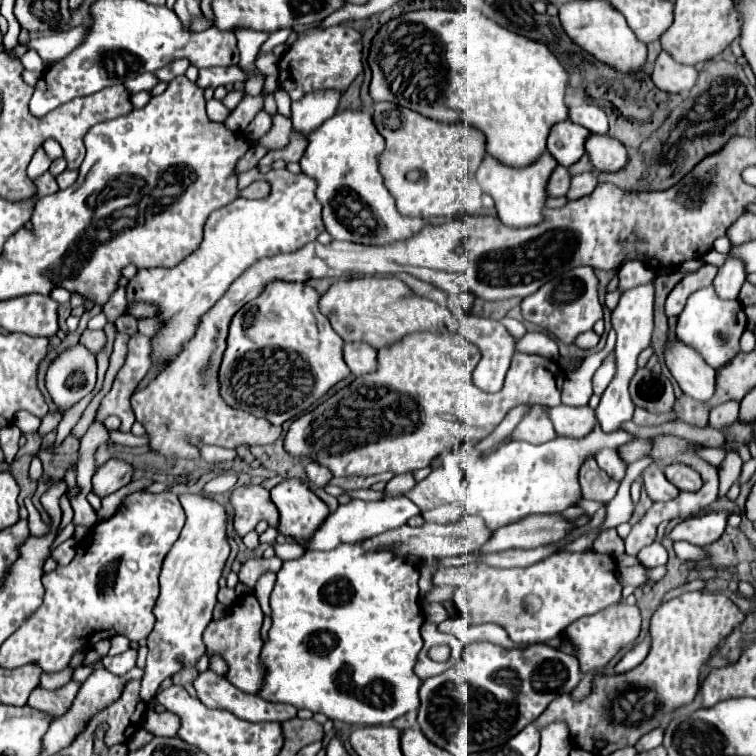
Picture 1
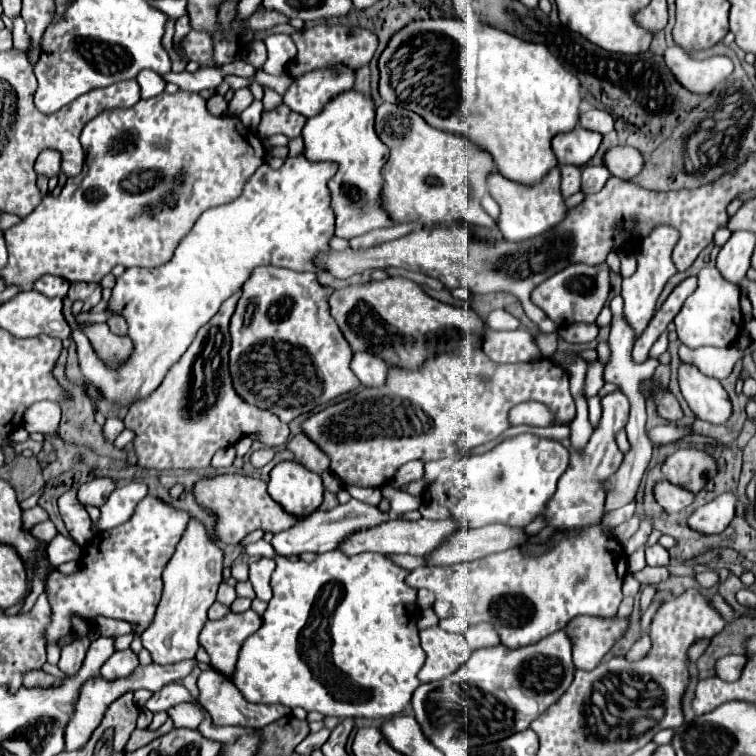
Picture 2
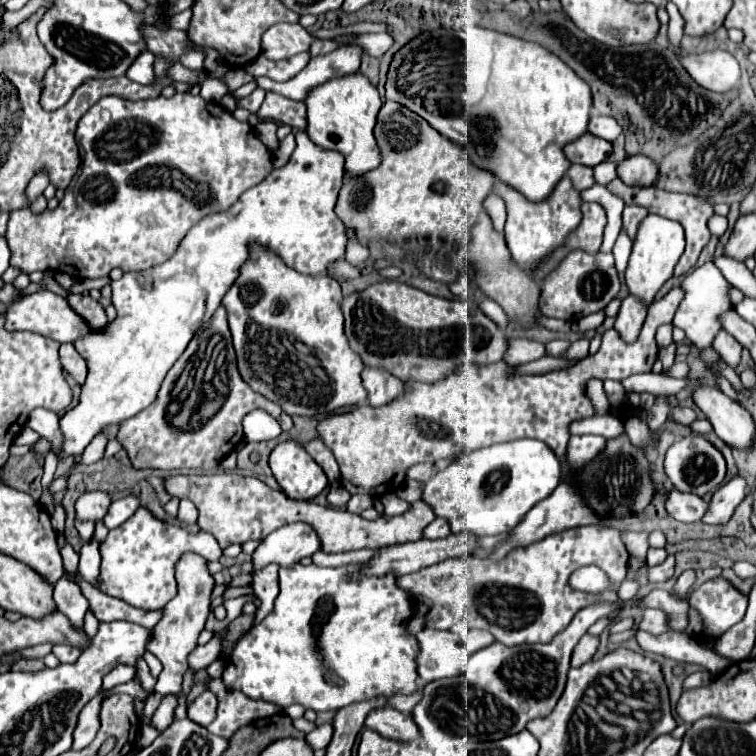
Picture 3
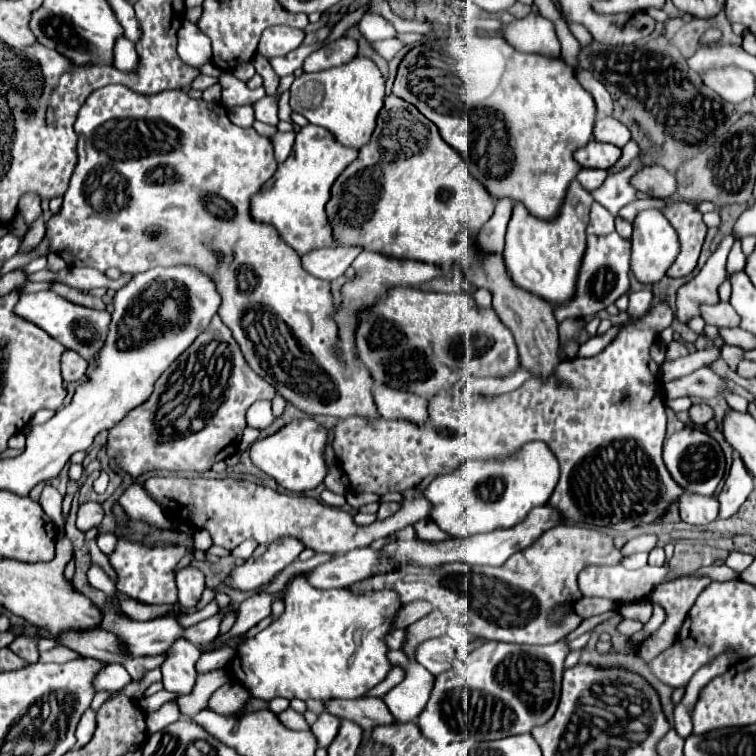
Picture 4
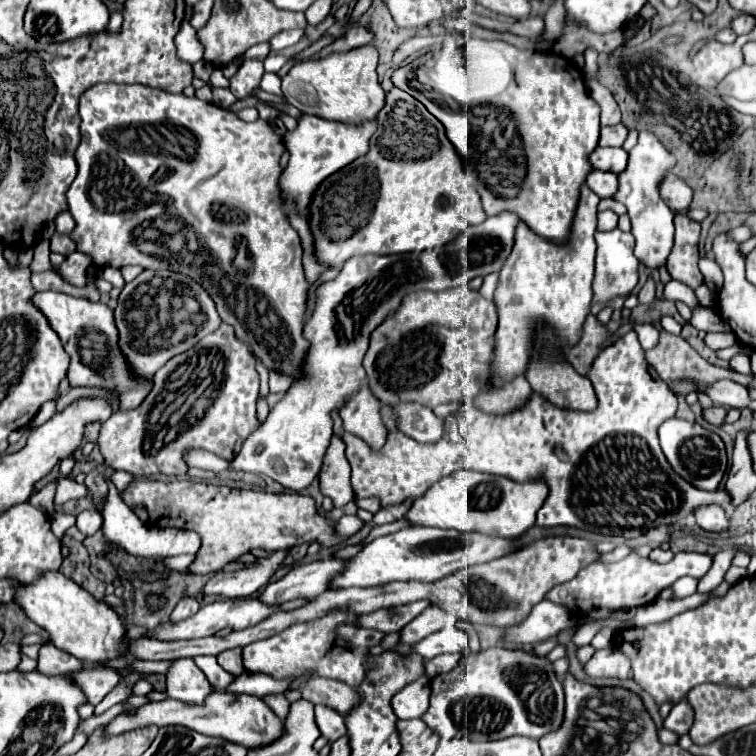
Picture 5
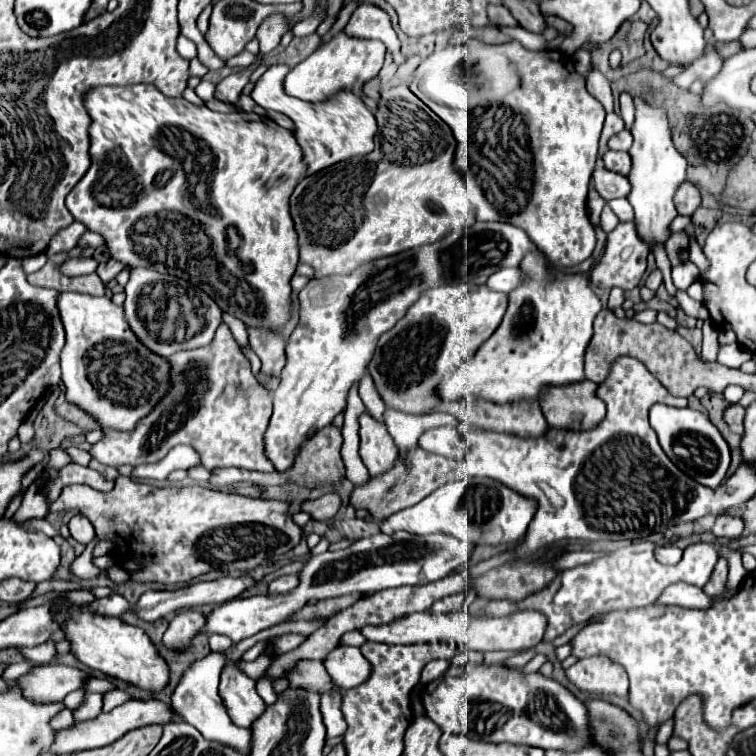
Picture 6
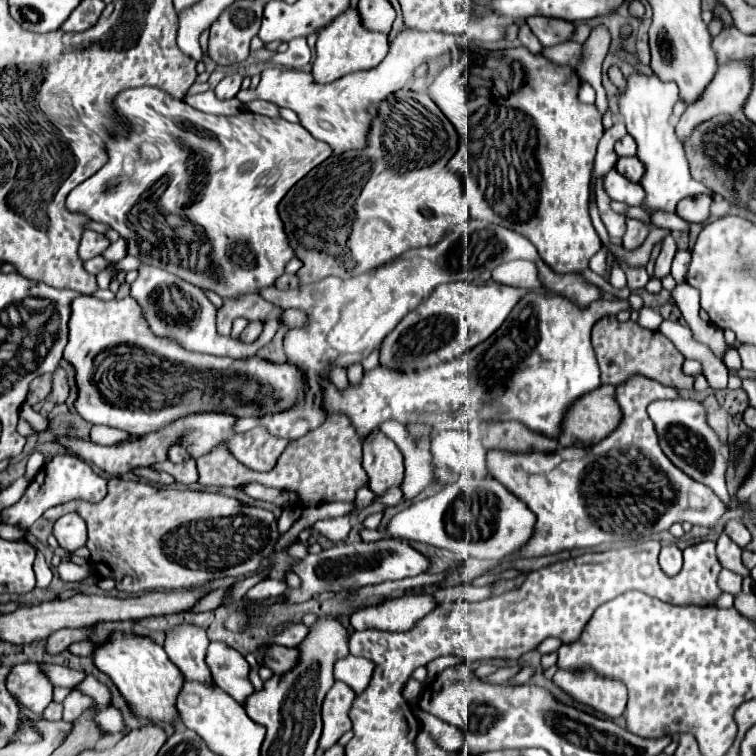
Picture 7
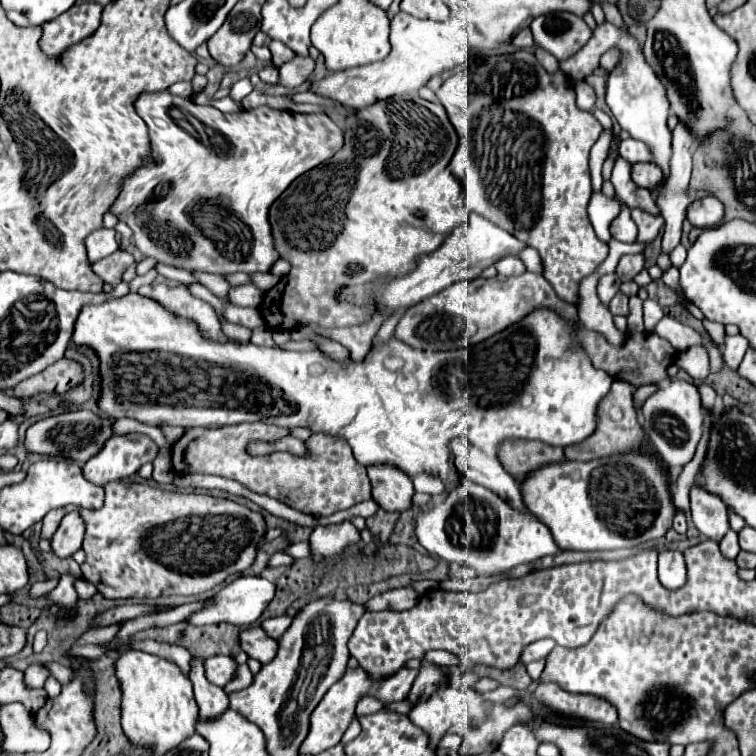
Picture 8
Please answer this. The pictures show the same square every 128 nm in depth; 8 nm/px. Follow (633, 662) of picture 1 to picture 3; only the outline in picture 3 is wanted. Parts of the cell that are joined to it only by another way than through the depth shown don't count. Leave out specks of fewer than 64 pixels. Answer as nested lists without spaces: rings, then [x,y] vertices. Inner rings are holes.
[[[638,630],[636,640],[644,652],[659,654],[678,662],[702,664],[713,675],[722,673],[732,664],[728,658],[718,656],[712,648],[698,644],[692,638],[686,638],[686,634],[672,632],[656,638],[644,630]]]

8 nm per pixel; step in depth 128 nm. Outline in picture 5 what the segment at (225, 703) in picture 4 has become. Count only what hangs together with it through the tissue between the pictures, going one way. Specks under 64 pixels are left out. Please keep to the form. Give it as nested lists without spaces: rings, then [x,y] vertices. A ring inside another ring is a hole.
[[[244,672],[242,676],[238,676],[226,688],[226,692],[232,692],[232,694],[250,694],[250,696],[264,698],[264,696],[270,696],[270,694],[282,694],[288,688],[288,684],[290,684],[290,680],[286,680],[286,682],[284,680],[272,680],[266,674]]]

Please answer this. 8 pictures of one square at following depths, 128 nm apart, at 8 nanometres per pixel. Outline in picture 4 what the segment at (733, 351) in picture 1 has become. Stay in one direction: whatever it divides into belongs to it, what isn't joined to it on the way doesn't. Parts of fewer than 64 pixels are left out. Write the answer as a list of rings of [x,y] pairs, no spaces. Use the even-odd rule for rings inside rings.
[[[726,236],[700,272],[678,288],[676,318],[682,324],[688,324],[692,318],[700,316],[702,304],[718,304],[718,286],[726,280],[726,258],[732,244],[734,236]]]

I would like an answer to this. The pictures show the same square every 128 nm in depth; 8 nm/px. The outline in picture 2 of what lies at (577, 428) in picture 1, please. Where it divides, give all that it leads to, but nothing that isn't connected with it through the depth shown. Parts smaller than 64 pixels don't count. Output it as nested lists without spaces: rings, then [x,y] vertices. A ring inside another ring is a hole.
[[[524,402],[510,410],[510,426],[528,424],[528,426],[556,426],[568,422],[554,422],[554,414],[540,402]]]

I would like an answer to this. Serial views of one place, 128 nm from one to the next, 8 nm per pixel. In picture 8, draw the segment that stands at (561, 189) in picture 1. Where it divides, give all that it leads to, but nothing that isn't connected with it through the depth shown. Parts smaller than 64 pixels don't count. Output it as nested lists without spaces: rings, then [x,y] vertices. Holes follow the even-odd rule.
[[[618,158],[612,170],[612,178],[610,178],[614,190],[616,190],[616,198],[626,204],[628,208],[638,206],[640,210],[658,214],[658,204],[654,202],[654,194],[646,188],[640,188],[632,182],[630,178],[630,162],[626,162],[624,158]]]

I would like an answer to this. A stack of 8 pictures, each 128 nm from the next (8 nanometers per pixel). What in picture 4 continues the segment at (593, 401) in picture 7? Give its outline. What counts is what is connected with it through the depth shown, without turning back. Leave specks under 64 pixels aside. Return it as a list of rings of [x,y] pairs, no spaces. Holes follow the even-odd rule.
[[[388,96],[384,100],[384,108],[380,110],[378,114],[378,124],[376,124],[376,130],[370,138],[370,144],[366,144],[364,148],[360,148],[358,152],[358,158],[354,162],[350,162],[350,166],[340,174],[340,178],[336,180],[336,184],[332,186],[332,198],[330,202],[326,204],[326,214],[330,218],[330,224],[332,224],[332,230],[334,230],[334,238],[340,246],[352,246],[352,244],[358,244],[362,246],[364,250],[372,250],[372,252],[382,252],[384,256],[394,256],[394,258],[400,258],[400,260],[418,260],[418,262],[430,262],[434,266],[459,266],[461,269],[474,269],[474,286],[476,288],[486,288],[490,290],[492,294],[492,308],[494,312],[498,314],[498,318],[502,320],[504,326],[510,328],[510,332],[514,334],[514,340],[516,340],[516,346],[518,346],[518,356],[520,356],[520,364],[524,368],[528,368],[536,378],[546,378],[554,372],[556,364],[560,362],[558,358],[558,348],[560,348],[560,342],[558,342],[558,322],[554,320],[554,312],[552,312],[552,306],[550,302],[542,302],[542,298],[538,296],[532,296],[532,294],[526,294],[526,290],[518,290],[518,286],[514,286],[514,282],[510,282],[510,276],[506,274],[506,264],[504,264],[502,254],[483,254],[478,248],[476,250],[476,236],[478,236],[478,230],[490,220],[492,212],[494,212],[494,206],[496,206],[496,198],[490,198],[490,194],[486,194],[486,188],[470,174],[464,158],[460,156],[460,152],[456,152],[452,146],[448,146],[442,136],[438,134],[438,128],[424,116],[416,110],[416,106],[404,102],[402,98],[396,98],[396,96]]]

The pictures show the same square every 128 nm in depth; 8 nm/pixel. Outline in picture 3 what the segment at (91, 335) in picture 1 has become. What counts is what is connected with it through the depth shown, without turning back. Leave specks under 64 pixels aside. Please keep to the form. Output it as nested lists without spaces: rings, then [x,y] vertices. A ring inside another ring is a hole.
[[[70,294],[68,296],[70,308],[84,318],[84,322],[90,326],[90,332],[102,332],[108,326],[104,308],[92,300],[90,296],[80,296],[80,294]]]

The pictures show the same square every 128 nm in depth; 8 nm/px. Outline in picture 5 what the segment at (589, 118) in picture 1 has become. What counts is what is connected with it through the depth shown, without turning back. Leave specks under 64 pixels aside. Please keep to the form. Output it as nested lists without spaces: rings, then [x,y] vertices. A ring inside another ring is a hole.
[[[614,124],[614,126],[604,126],[600,130],[600,140],[598,146],[622,146],[628,136],[628,128],[624,124]]]

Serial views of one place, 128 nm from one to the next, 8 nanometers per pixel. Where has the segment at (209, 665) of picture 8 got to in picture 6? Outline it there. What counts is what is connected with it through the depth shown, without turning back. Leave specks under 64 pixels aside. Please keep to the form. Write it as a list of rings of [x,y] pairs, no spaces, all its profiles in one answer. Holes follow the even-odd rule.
[[[210,634],[208,640],[210,640],[210,650],[214,650],[214,652],[224,652],[232,646],[230,638],[226,638],[224,634]],[[228,662],[222,670],[222,684],[218,688],[222,704],[236,726],[250,728],[258,716],[266,710],[264,700],[256,692],[256,682],[236,668],[236,662]]]

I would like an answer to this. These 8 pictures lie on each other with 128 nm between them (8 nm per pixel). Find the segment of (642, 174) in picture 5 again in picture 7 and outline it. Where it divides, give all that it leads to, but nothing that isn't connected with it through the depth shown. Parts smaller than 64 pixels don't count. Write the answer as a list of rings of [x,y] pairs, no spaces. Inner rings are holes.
[[[634,74],[626,80],[628,80],[628,90],[618,94],[618,104],[628,134],[638,144],[636,156],[646,166],[646,174],[638,184],[646,190],[646,206],[650,206],[650,210],[674,212],[676,204],[682,198],[708,192],[704,184],[692,180],[684,148],[678,142],[678,136],[674,134],[674,126],[670,124],[672,108],[678,102],[678,86],[674,82],[662,82],[658,76],[646,76],[646,74]]]

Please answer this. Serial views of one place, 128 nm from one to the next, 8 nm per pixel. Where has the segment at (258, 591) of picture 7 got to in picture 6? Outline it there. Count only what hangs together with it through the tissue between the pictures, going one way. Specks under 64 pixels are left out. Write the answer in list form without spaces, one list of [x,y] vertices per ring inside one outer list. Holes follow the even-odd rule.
[[[292,574],[292,576],[280,576],[276,580],[272,580],[272,594],[284,594],[284,592],[290,592],[298,586],[300,578],[298,574]]]

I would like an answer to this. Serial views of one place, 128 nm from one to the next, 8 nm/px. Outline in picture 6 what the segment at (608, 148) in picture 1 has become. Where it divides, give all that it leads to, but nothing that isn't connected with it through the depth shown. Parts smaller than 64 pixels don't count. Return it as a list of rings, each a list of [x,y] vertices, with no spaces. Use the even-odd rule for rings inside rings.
[[[682,182],[682,186],[678,186],[676,194],[674,194],[674,204],[678,214],[684,216],[692,216],[694,210],[700,206],[700,192],[696,186],[692,186],[690,182]]]

